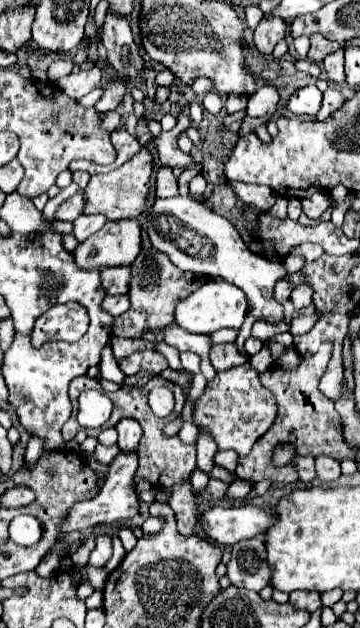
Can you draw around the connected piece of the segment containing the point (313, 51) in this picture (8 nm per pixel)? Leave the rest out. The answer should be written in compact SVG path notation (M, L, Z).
M312 35L310 37L310 51L308 51L308 61L314 61L314 63L322 63L322 59L328 55L328 53L334 53L336 49L344 47L342 43L336 43L336 41L328 41L324 39L322 35Z

